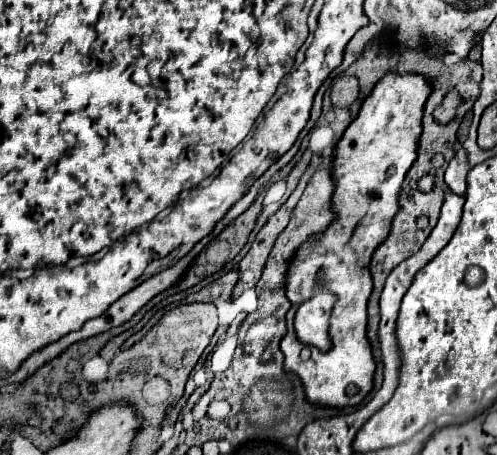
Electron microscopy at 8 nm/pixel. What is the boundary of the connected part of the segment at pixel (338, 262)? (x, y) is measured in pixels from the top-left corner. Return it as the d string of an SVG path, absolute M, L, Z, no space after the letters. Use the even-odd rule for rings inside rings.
M387 74L377 82L373 92L365 98L357 118L349 124L345 134L335 146L333 154L333 166L331 176L335 178L335 194L331 194L331 210L355 210L355 216L345 222L341 228L331 226L315 242L307 242L307 246L299 246L299 254L291 258L291 270L287 270L287 298L291 300L293 308L287 318L287 334L281 340L281 350L285 354L285 370L295 372L303 386L307 400L313 404L343 408L343 406L357 406L365 400L365 396L373 388L373 376L375 376L375 360L371 352L371 342L367 338L367 300L373 290L373 280L369 272L369 262L373 252L383 244L383 240L389 236L391 220L399 210L399 190L405 180L407 170L417 158L417 146L419 146L419 134L421 134L421 118L423 118L423 104L431 94L429 82L419 74ZM321 282L325 290L331 290L337 296L335 310L331 314L331 350L321 352L313 346L307 346L299 342L291 314L299 304L303 304L305 298L311 298L313 288Z

